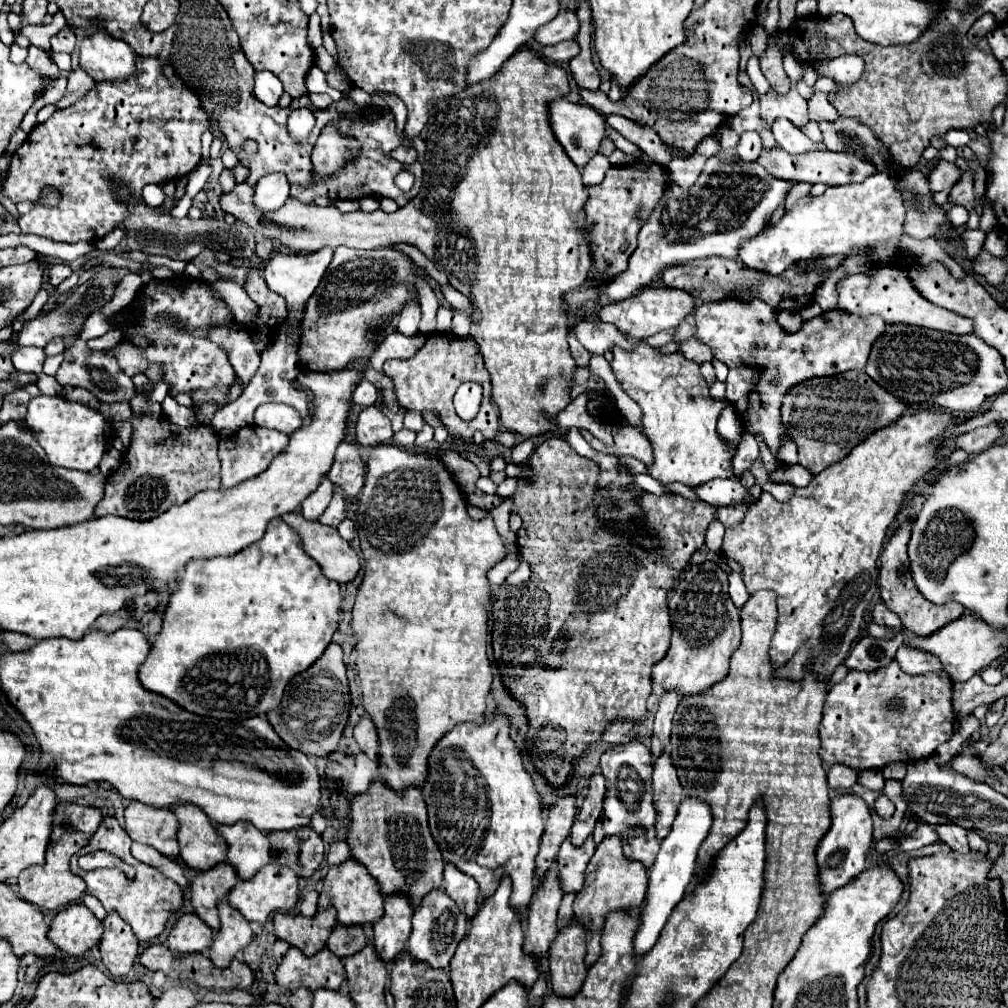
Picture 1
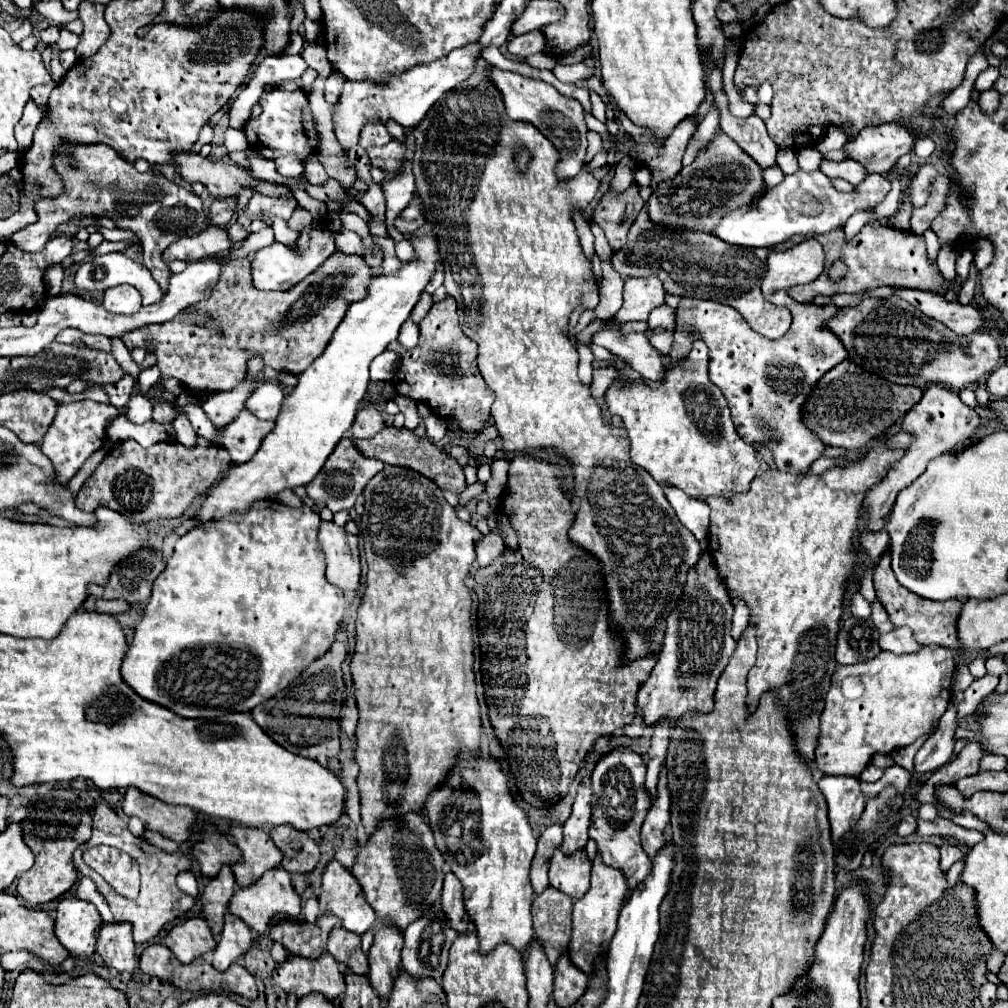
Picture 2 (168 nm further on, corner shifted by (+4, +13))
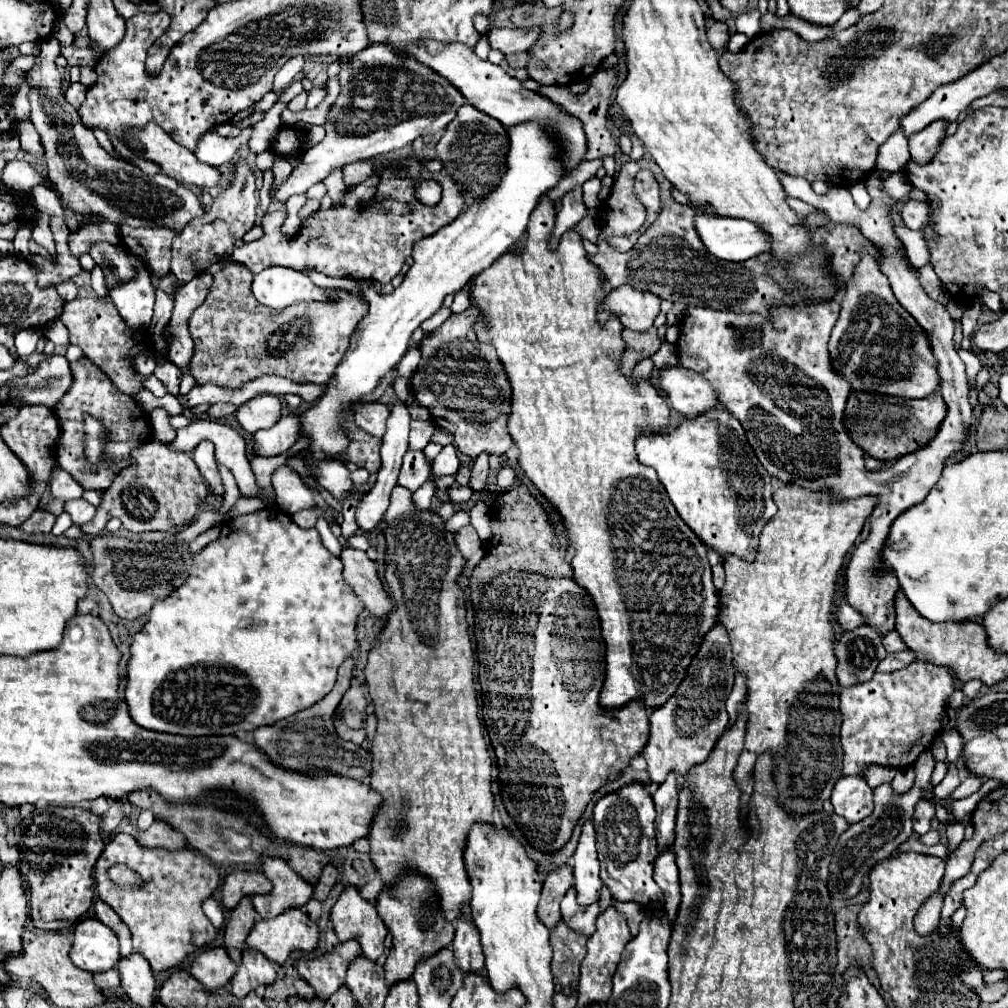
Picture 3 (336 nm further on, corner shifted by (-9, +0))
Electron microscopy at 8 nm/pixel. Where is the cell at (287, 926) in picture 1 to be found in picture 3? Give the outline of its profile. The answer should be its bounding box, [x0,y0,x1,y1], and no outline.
[293,941,361,999]

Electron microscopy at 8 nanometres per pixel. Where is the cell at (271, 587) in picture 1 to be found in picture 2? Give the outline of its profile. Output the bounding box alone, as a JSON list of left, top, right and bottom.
[120,498,346,718]

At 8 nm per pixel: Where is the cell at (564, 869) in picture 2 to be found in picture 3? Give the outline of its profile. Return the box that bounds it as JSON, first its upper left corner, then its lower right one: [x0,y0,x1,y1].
[561,887,599,937]

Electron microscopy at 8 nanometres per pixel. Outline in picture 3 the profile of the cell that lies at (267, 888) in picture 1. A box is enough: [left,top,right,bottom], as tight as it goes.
[247,907,317,963]

